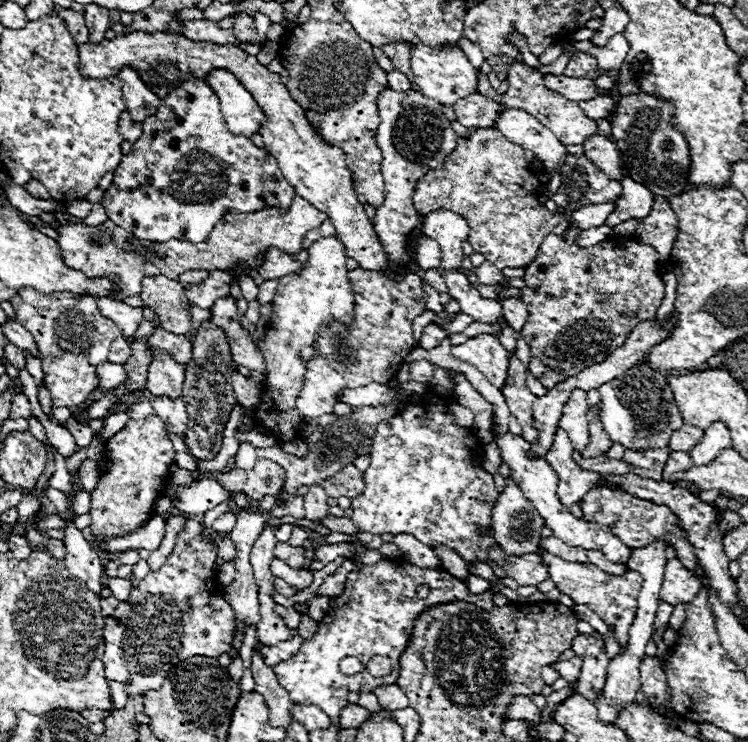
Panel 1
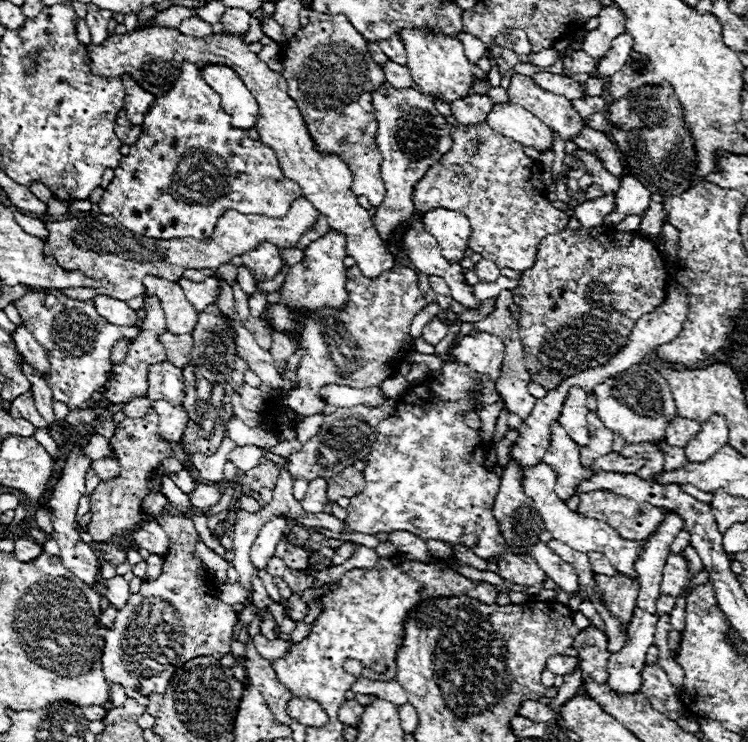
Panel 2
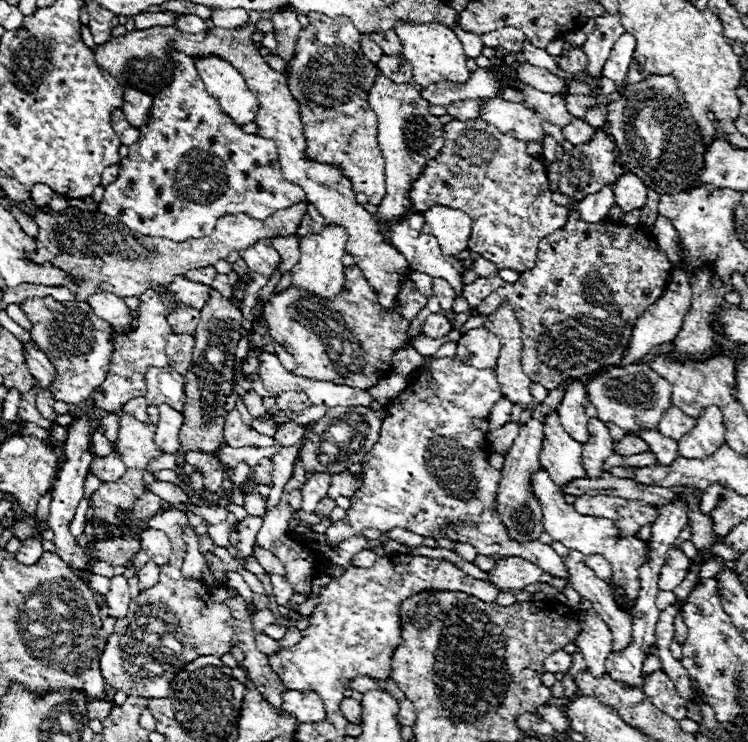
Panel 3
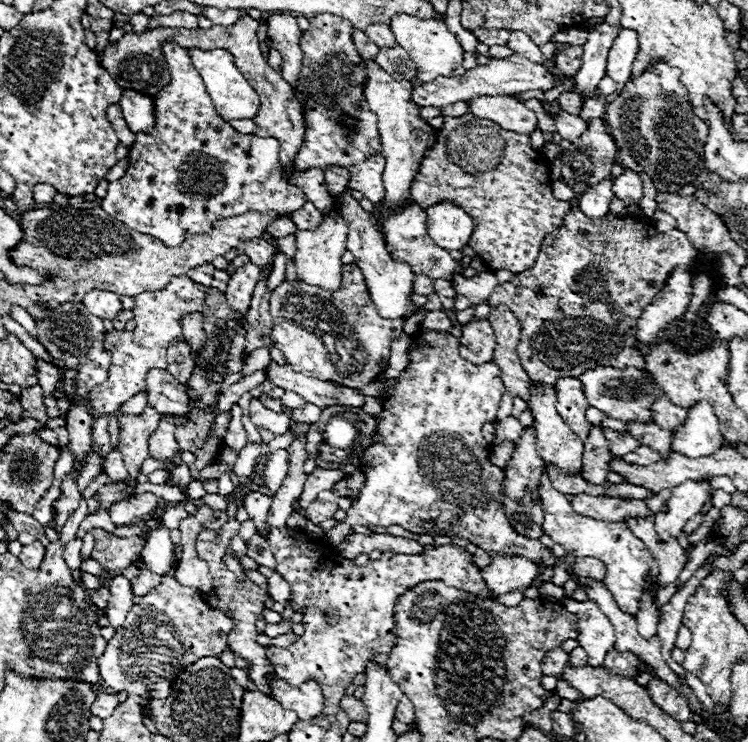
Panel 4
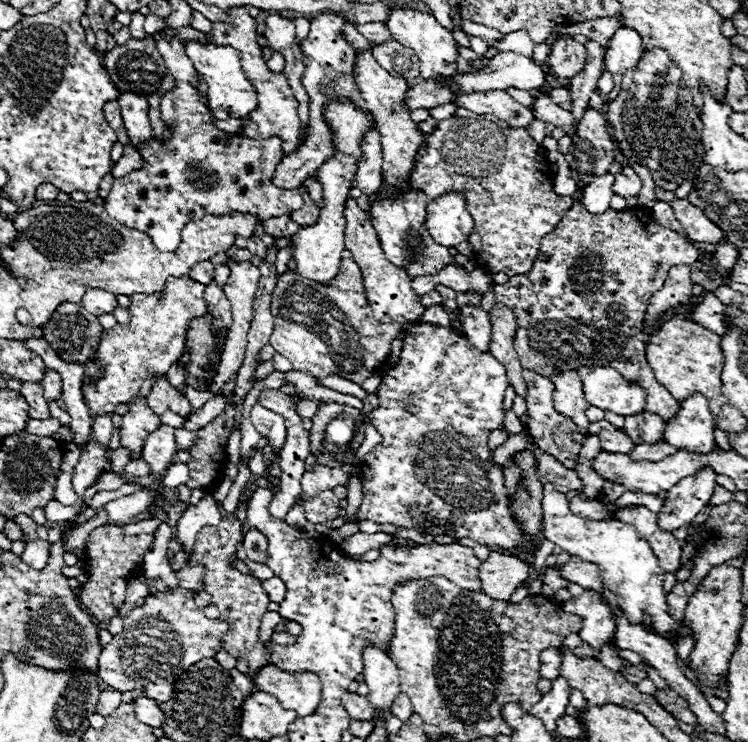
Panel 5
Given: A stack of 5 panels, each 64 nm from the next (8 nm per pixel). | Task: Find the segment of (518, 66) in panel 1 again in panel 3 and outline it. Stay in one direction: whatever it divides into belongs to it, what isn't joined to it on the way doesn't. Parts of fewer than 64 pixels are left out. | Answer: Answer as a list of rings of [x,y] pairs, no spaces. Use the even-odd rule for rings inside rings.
[[[530,86],[522,88],[522,92],[526,94],[526,104],[524,106],[534,110],[540,118],[544,118],[544,120],[548,120],[552,124],[558,124],[560,128],[564,128],[572,120],[572,114],[566,110],[564,96],[544,94],[544,92],[534,90]]]

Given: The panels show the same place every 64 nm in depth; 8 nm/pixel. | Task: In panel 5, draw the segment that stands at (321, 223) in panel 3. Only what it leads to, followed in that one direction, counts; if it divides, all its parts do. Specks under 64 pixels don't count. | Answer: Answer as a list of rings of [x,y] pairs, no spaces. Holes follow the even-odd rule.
[[[300,186],[298,190],[300,190],[302,198],[304,198],[304,206],[302,206],[300,210],[296,210],[296,214],[290,214],[290,218],[292,218],[296,224],[300,224],[300,226],[312,226],[312,224],[318,222],[320,208],[310,200],[310,196],[308,196],[308,192],[306,192],[304,186]]]

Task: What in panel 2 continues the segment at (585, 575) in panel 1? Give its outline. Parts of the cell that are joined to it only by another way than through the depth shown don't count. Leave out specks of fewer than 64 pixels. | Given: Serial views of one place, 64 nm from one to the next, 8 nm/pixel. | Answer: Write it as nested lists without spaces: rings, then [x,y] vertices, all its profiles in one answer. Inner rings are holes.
[[[448,360],[442,362],[442,374],[436,378],[430,374],[430,378],[420,384],[414,384],[406,394],[398,398],[396,410],[390,418],[382,420],[378,424],[378,436],[376,442],[370,448],[370,454],[366,456],[366,468],[364,468],[364,480],[366,488],[350,498],[348,506],[348,518],[344,520],[352,532],[362,534],[376,534],[376,532],[392,532],[392,530],[406,530],[422,540],[440,540],[450,544],[464,544],[468,546],[476,556],[490,560],[500,554],[528,554],[536,560],[536,564],[552,578],[564,592],[578,594],[578,578],[576,570],[566,564],[558,554],[554,554],[544,542],[536,542],[532,546],[510,546],[506,544],[500,528],[496,526],[496,518],[492,516],[494,498],[498,494],[500,476],[494,474],[486,464],[486,442],[480,438],[480,432],[474,428],[468,428],[464,424],[464,414],[470,410],[476,410],[478,406],[494,404],[500,398],[496,390],[496,382],[486,378],[486,374],[478,374],[472,368]],[[596,576],[596,582],[604,594],[604,602],[608,610],[622,620],[624,626],[628,626],[632,618],[632,610],[636,606],[638,596],[638,578],[630,580],[626,576]]]

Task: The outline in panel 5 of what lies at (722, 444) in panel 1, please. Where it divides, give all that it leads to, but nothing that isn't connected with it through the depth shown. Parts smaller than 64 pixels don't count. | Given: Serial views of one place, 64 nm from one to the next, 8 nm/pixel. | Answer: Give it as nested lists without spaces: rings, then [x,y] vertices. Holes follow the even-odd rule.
[[[692,394],[684,402],[680,402],[680,414],[664,424],[664,438],[668,444],[708,454],[714,448],[714,418],[708,408],[708,400],[704,394]]]

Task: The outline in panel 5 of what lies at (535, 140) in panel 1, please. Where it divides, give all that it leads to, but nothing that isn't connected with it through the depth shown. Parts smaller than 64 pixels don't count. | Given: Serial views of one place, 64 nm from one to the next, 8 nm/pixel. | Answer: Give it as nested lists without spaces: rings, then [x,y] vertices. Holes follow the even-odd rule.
[[[488,90],[488,94],[464,94],[458,92],[452,100],[456,106],[462,106],[466,110],[472,110],[476,114],[494,114],[496,118],[508,122],[514,128],[526,128],[534,116],[532,110],[516,102],[512,96],[508,96],[504,90]]]

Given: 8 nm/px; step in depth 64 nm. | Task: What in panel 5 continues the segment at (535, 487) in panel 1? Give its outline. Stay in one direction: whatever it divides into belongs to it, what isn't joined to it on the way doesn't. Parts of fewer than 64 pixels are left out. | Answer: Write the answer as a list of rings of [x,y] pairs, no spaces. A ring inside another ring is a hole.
[[[552,484],[544,486],[544,498],[542,498],[542,528],[544,536],[560,546],[562,550],[570,552],[572,556],[578,556],[586,562],[594,562],[600,570],[600,582],[604,590],[614,592],[620,596],[618,606],[622,612],[626,612],[632,624],[644,624],[644,614],[652,618],[650,630],[660,634],[660,636],[684,636],[692,634],[692,628],[680,620],[676,622],[668,614],[668,604],[666,604],[666,592],[664,592],[664,570],[658,566],[658,558],[654,556],[652,548],[648,542],[636,532],[634,526],[620,522],[620,520],[588,520],[580,518],[570,512],[568,500],[562,492],[556,492]]]

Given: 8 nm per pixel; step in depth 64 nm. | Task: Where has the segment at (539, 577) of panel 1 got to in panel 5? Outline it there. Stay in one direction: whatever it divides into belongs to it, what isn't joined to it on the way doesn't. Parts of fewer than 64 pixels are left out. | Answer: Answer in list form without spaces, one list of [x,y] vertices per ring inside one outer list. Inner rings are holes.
[[[490,552],[480,564],[482,592],[494,600],[508,600],[516,588],[524,586],[530,576],[530,568],[516,556]]]

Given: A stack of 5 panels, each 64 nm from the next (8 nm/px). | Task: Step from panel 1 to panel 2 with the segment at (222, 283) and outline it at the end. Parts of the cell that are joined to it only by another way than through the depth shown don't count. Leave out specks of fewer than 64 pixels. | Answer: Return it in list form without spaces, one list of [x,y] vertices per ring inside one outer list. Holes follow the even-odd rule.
[[[218,276],[206,278],[206,282],[190,282],[186,278],[178,278],[180,288],[184,290],[186,300],[196,308],[196,310],[204,310],[206,306],[210,306],[216,296],[218,296]]]

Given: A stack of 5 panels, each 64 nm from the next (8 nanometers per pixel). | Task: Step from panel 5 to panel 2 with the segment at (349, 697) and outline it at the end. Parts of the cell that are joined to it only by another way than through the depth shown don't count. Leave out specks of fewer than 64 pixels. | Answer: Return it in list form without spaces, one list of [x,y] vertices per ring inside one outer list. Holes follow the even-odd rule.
[[[346,700],[344,706],[340,706],[340,722],[348,726],[358,726],[362,712],[364,706],[360,706],[356,700]]]

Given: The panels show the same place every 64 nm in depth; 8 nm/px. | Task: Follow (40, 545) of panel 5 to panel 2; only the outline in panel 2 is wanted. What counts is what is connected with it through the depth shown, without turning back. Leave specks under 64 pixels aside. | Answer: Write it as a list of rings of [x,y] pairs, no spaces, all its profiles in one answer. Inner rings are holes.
[[[16,538],[16,546],[14,546],[14,558],[16,560],[30,562],[38,554],[42,554],[42,546],[38,542],[28,540],[28,538]]]

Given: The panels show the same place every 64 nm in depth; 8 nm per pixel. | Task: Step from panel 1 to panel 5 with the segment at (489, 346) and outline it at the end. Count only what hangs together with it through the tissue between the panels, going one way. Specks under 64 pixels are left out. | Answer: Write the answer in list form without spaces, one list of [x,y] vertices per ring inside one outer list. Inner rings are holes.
[[[464,304],[460,306],[460,322],[464,328],[464,338],[480,352],[488,352],[490,334],[492,334],[488,312],[482,310],[480,306]]]

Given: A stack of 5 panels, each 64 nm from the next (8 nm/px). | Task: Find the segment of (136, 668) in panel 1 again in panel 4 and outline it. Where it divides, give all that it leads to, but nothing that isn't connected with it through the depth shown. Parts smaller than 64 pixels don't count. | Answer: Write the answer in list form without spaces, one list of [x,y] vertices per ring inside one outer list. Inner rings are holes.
[[[178,504],[178,506],[170,506],[170,508],[166,508],[164,514],[162,514],[162,526],[166,526],[168,530],[178,530],[180,520],[186,518],[186,516],[188,516],[188,512],[184,510],[182,504]],[[176,546],[170,574],[128,610],[124,626],[116,630],[98,660],[100,678],[116,692],[128,692],[148,700],[164,700],[170,694],[172,678],[176,678],[180,670],[202,656],[218,656],[228,650],[226,638],[232,630],[232,620],[224,616],[222,610],[210,610],[208,604],[202,602],[200,590],[182,586],[174,578],[180,552],[182,548]]]

